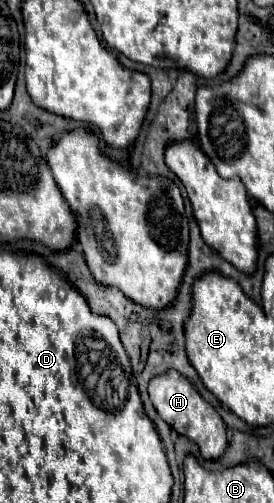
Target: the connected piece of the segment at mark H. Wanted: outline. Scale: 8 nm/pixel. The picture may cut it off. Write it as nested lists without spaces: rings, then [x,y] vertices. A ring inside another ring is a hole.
[[[164,372],[164,376],[156,376],[156,380],[150,380],[148,384],[148,394],[158,410],[158,414],[182,436],[194,440],[200,446],[200,452],[208,460],[218,460],[226,446],[228,446],[228,436],[226,436],[226,426],[220,414],[200,396],[200,392],[192,386],[192,382],[180,372]]]

